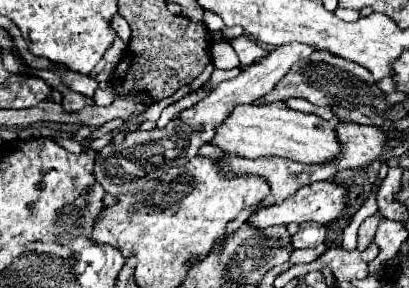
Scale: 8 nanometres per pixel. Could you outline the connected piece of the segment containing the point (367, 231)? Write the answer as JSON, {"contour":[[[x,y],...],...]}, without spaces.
{"contour":[[[371,215],[371,217],[367,217],[367,219],[361,223],[361,227],[359,227],[359,239],[357,239],[357,249],[359,249],[359,251],[363,251],[363,249],[373,241],[375,231],[377,231],[381,219],[385,219],[385,217],[381,217],[381,215],[379,215],[379,217],[377,217],[377,215]]]}

